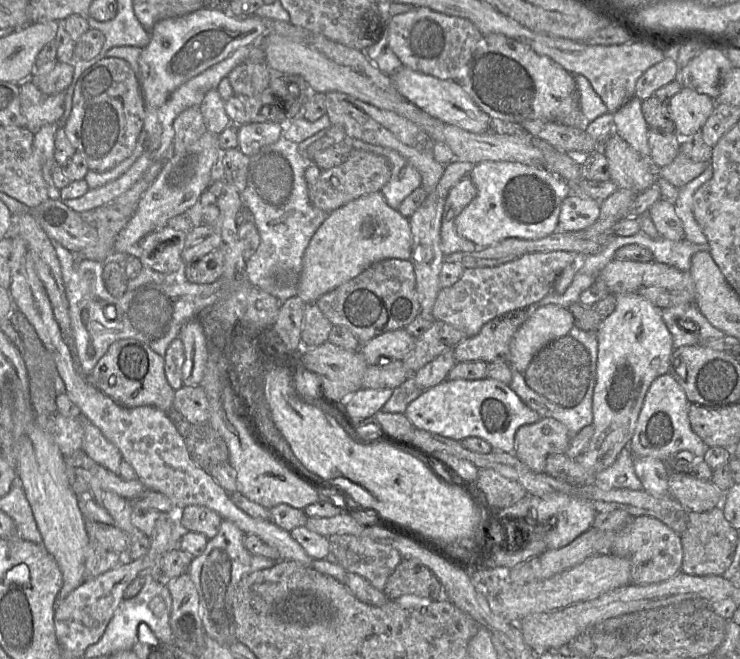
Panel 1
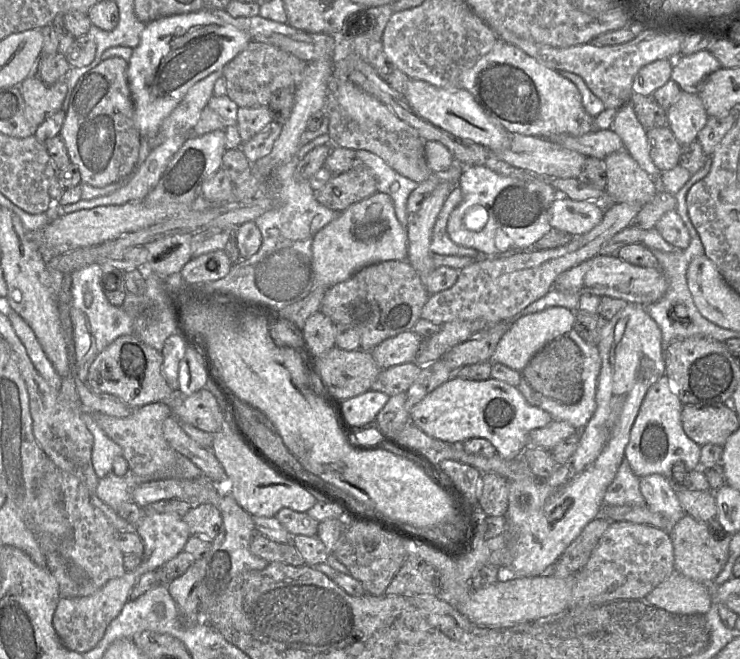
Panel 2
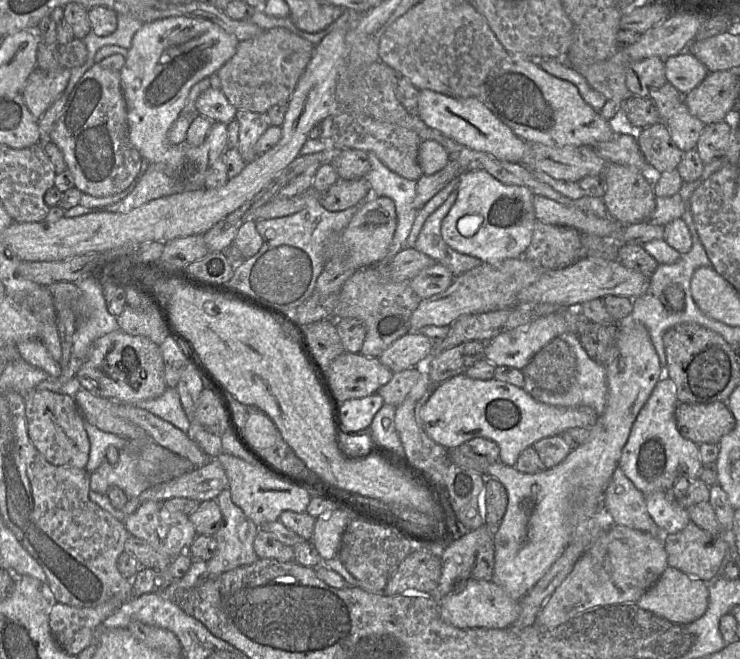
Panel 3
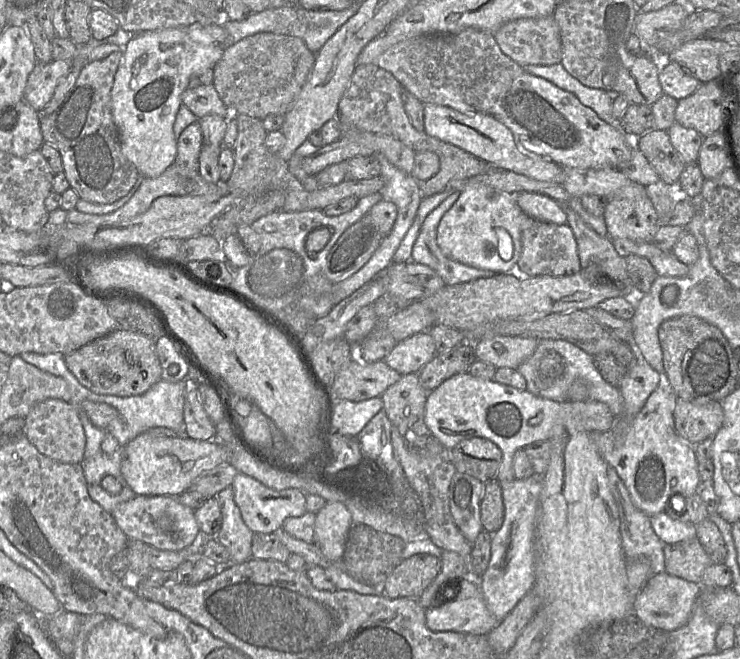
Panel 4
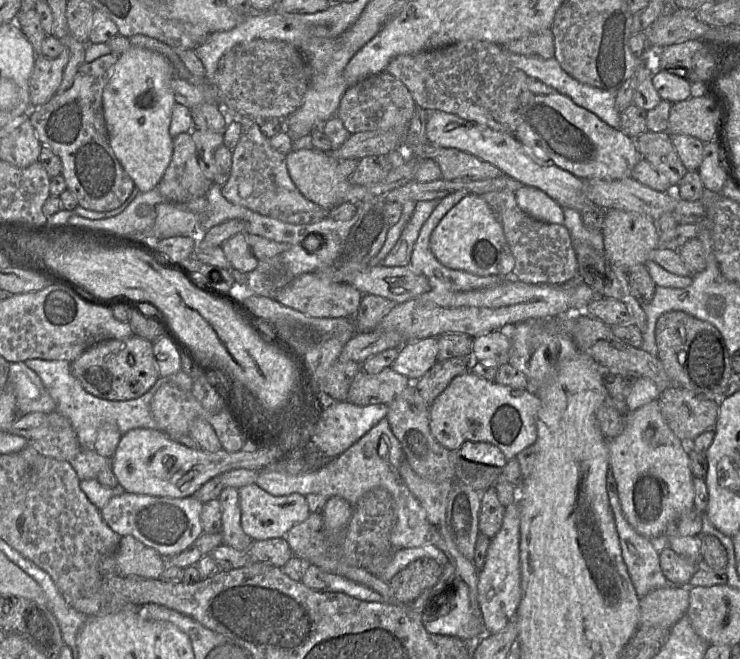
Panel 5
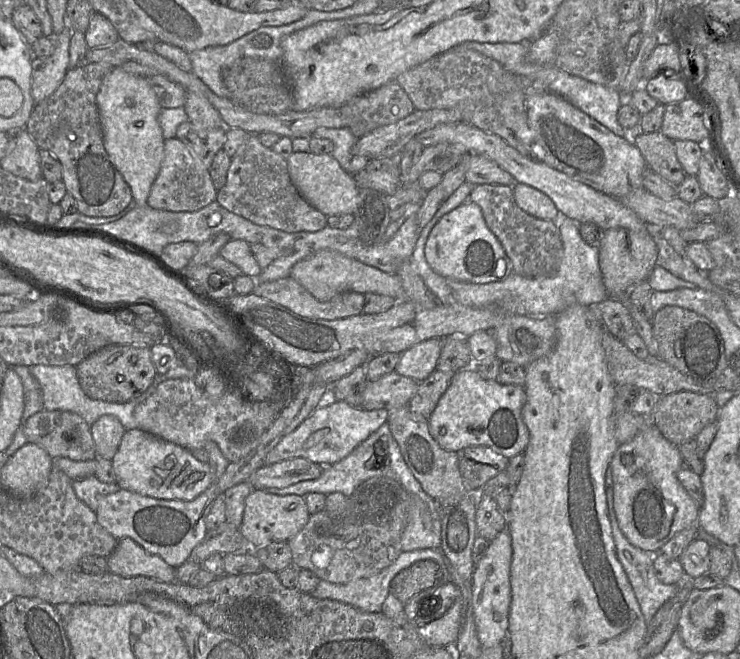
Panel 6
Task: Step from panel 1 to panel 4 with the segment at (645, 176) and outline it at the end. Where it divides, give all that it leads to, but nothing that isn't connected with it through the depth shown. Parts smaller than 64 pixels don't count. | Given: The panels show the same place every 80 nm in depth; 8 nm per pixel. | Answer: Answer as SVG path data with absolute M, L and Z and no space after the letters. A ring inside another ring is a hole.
M631 183L620 193L606 201L604 221L607 236L630 239L634 242L651 242L660 226L655 207L641 185Z

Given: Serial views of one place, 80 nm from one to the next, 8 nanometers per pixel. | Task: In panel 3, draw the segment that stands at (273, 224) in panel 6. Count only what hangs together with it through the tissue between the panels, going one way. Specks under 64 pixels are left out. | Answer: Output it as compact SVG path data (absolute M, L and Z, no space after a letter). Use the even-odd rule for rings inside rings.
M237 109L235 119L239 124L237 150L245 163L253 161L258 155L255 144L269 126L266 113Z

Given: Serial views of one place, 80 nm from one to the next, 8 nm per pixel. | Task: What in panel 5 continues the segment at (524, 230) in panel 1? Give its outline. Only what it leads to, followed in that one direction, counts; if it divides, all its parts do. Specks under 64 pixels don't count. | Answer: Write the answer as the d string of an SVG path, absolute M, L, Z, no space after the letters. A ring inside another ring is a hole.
M468 193L441 219L430 237L430 249L445 267L477 276L512 276L514 257L502 225L481 195Z

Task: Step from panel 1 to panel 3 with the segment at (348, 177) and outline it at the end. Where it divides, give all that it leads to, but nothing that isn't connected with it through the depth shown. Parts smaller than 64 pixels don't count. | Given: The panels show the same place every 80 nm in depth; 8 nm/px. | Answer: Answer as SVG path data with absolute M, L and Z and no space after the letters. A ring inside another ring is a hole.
M364 178L339 179L321 193L320 204L328 211L343 211L359 204L369 193L370 184Z

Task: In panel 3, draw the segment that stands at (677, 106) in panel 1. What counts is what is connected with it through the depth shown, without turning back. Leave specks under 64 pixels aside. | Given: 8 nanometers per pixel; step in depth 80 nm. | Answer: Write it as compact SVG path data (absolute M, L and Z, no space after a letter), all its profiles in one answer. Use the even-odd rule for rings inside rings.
M684 102L675 108L665 124L677 147L682 152L695 149L705 124L693 116Z

